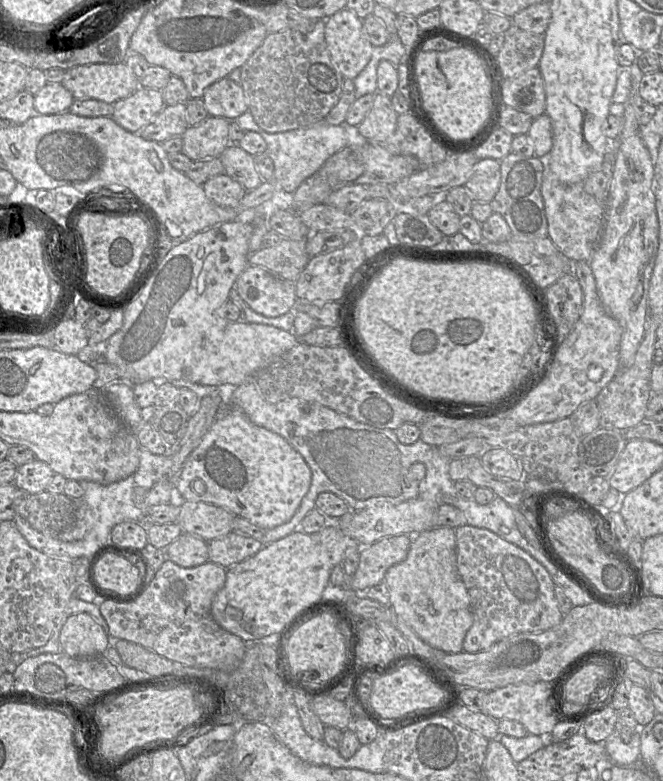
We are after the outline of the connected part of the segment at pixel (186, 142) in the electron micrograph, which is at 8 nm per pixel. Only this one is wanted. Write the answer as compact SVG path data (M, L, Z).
M208 116L197 125L187 128L181 136L182 153L192 161L219 157L230 145L230 120L222 117Z

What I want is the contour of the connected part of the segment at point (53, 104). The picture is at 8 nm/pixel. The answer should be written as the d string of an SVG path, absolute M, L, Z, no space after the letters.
M46 83L34 95L35 114L56 114L69 111L74 101L72 93L62 83Z

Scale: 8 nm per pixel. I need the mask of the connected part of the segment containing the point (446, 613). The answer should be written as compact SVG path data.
M435 527L412 536L404 561L385 574L390 606L426 643L445 653L463 651L463 641L473 624L470 596L456 562L455 529Z

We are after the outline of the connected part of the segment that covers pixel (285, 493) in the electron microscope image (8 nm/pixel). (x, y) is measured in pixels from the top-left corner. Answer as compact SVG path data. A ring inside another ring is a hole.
M226 407L225 409L221 410L219 416L216 418L210 429L203 436L200 444L192 451L192 453L185 461L180 474L176 479L175 487L180 492L182 498L185 501L205 502L225 508L234 516L242 517L249 520L256 526L269 530L288 522L293 517L293 515L298 510L302 499L307 494L310 488L311 479L312 473L309 465L307 464L303 456L298 451L296 451L284 437L264 427L254 424L249 420L249 418L242 410L234 407ZM196 480L201 480L206 486L206 491L202 495L196 494L192 489L193 482Z

